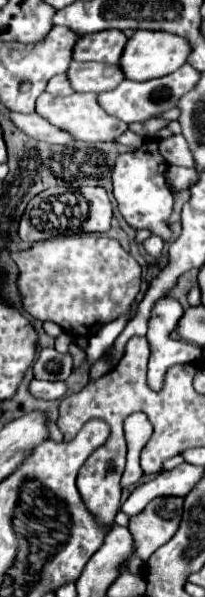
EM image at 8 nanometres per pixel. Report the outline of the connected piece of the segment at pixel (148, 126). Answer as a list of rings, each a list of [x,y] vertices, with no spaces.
[[[162,118],[150,119],[142,123],[132,123],[128,128],[144,139],[153,139],[157,132],[168,125],[169,121]]]

